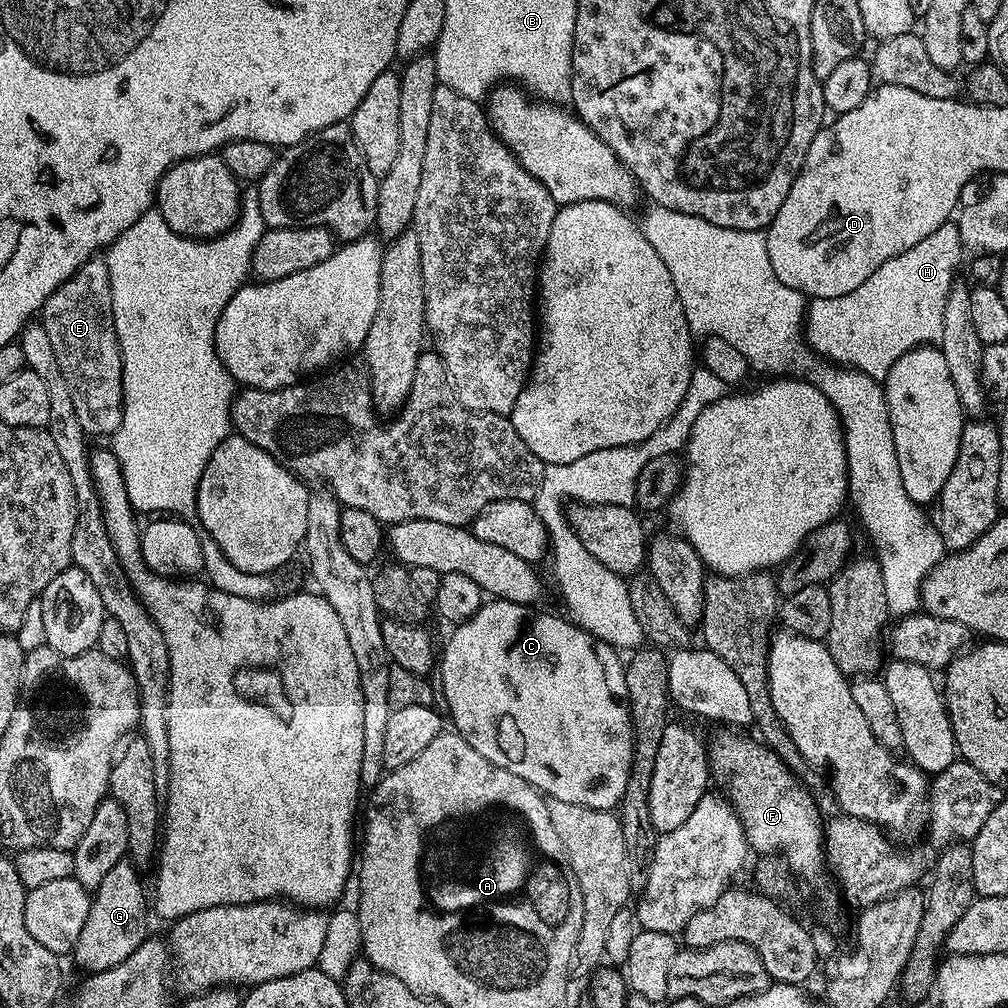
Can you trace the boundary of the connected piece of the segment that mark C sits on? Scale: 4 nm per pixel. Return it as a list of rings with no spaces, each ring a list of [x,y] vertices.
[[[492,598],[481,604],[470,619],[463,620],[451,629],[453,632],[449,634],[444,648],[442,644],[442,659],[438,664],[440,684],[444,687],[444,700],[448,703],[449,714],[452,715],[451,727],[459,732],[463,740],[470,742],[470,746],[474,746],[474,750],[478,750],[482,758],[494,762],[494,766],[502,766],[502,770],[510,770],[510,774],[518,774],[518,778],[522,778],[548,800],[572,802],[578,806],[586,806],[590,810],[603,812],[615,809],[626,790],[626,778],[630,776],[632,765],[632,715],[628,712],[625,665],[616,664],[612,672],[607,672],[604,669],[603,658],[596,653],[597,641],[590,633],[563,615],[551,616],[548,612],[536,611],[540,610],[527,604],[515,604],[509,600]]]

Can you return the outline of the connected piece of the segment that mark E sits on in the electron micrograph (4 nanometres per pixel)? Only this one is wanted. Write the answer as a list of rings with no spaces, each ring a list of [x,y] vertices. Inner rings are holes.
[[[93,258],[86,261],[70,279],[62,282],[62,286],[58,286],[44,304],[42,323],[46,334],[50,334],[50,346],[54,346],[54,358],[58,358],[59,379],[64,380],[66,386],[70,386],[70,398],[77,422],[89,437],[111,437],[118,430],[118,426],[122,426],[124,359],[120,353],[120,343],[114,326],[112,287],[107,259]]]

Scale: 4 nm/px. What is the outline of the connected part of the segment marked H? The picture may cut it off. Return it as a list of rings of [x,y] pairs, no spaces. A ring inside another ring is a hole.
[[[949,222],[938,226],[934,234],[922,238],[918,246],[882,262],[882,266],[878,266],[878,270],[874,270],[874,274],[870,274],[862,286],[858,286],[858,290],[842,294],[842,298],[812,300],[807,305],[806,319],[802,325],[809,349],[833,365],[852,368],[855,372],[883,381],[890,368],[908,351],[921,345],[931,345],[942,338],[947,295],[958,276],[956,267],[960,264],[960,255],[965,255],[965,252],[959,223]]]

